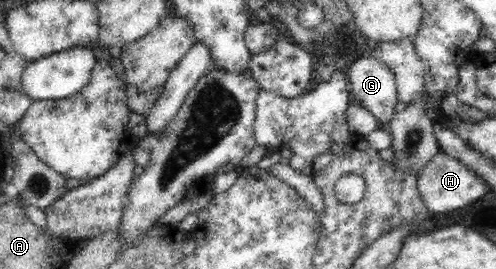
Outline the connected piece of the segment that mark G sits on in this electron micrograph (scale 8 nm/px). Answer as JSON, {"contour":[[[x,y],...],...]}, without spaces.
{"contour":[[[369,55],[360,57],[355,63],[352,63],[349,71],[346,72],[346,76],[348,77],[348,86],[352,100],[368,109],[375,118],[387,126],[397,113],[395,105],[399,102],[395,74],[376,57]]]}

